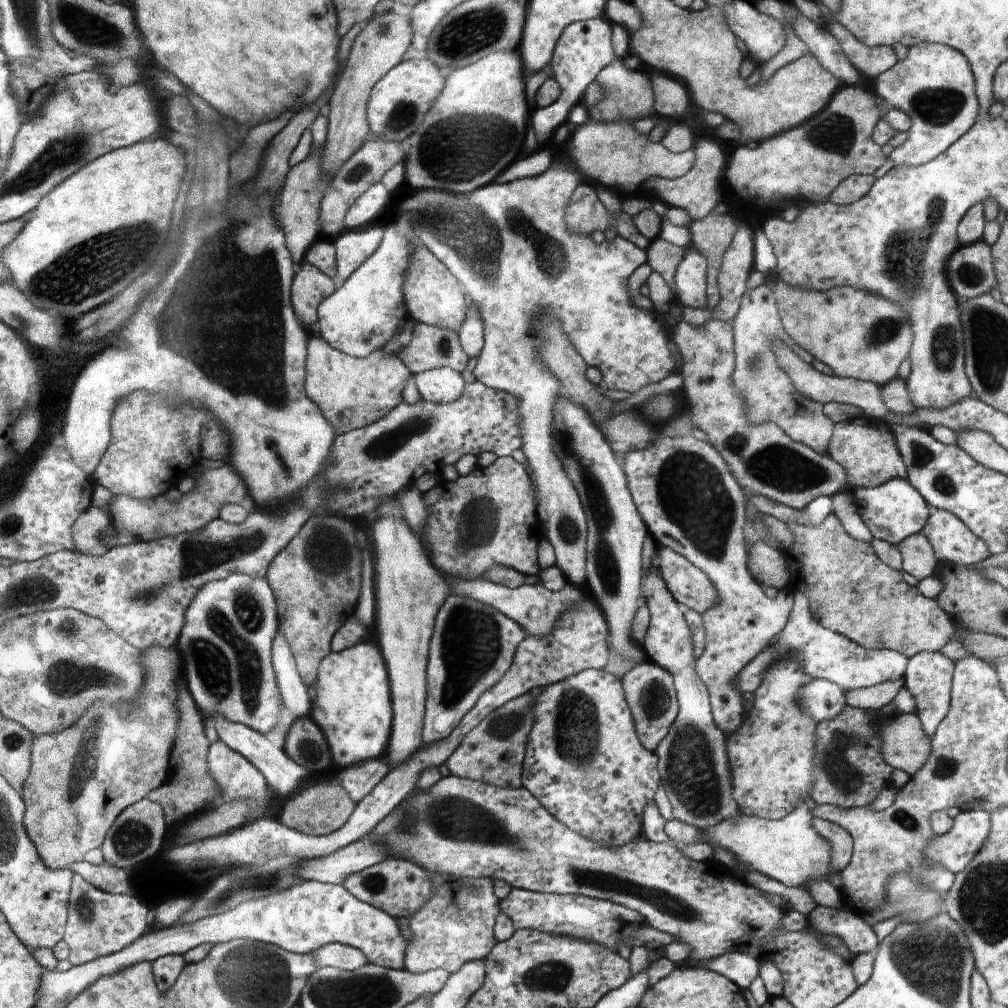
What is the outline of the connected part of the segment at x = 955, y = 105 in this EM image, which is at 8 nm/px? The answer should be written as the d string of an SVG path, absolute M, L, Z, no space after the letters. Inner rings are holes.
M922 43L912 46L904 60L878 75L872 84L889 107L903 110L911 117L909 137L904 144L894 147L889 156L894 167L917 167L930 162L978 122L980 108L970 62L963 53L948 45Z

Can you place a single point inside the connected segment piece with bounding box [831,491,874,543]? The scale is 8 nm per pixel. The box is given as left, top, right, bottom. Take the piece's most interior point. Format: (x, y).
(844, 507)

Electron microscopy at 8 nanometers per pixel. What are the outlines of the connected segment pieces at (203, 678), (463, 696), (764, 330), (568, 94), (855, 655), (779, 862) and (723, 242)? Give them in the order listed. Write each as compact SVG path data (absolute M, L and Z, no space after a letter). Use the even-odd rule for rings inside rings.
M236 571L227 579L211 580L201 588L187 612L187 624L177 650L182 650L188 662L190 690L206 712L222 713L233 721L244 720L246 726L262 734L278 728L287 719L271 652L276 635L280 632L278 614L278 598L265 576L250 576Z
M451 593L447 596L446 602L440 607L439 614L436 615L436 636L432 636L432 666L428 666L428 692L432 692L432 696L427 696L427 714L424 723L424 742L425 744L436 743L439 740L445 739L451 732L460 724L464 715L475 706L488 690L495 686L500 679L510 670L514 662L515 652L518 646L527 638L525 629L523 629L518 622L512 620L501 612L498 612L493 606L480 602L477 598L470 595L459 595L458 593Z
M767 282L747 287L741 298L738 314L730 322L734 328L735 368L732 384L735 392L747 400L747 416L756 425L777 424L793 441L808 445L817 453L826 455L830 451L831 436L835 423L822 411L823 404L808 398L796 390L790 377L780 368L775 352L771 348L774 339L782 339L788 348L805 363L815 358L798 342L792 340L785 328L778 300Z
M597 18L572 23L564 30L550 60L552 76L559 84L562 94L556 100L556 104L551 104L542 110L535 108L532 115L533 128L540 138L546 138L550 130L568 120L570 108L576 104L576 100L580 100L586 87L613 61L615 54L611 41L611 25L607 18Z
M796 591L794 594L794 610L791 612L787 626L783 628L775 642L777 650L772 648L756 655L746 668L740 672L735 680L735 688L740 692L752 694L761 683L766 669L771 662L780 655L796 653L801 658L803 667L814 679L824 679L840 685L847 692L850 689L871 687L887 680L902 679L907 670L908 659L903 654L892 649L865 649L846 636L835 633L833 630L822 626L814 620L809 606L809 596L804 591Z
M803 803L800 804L799 808L796 807L790 815L780 820L766 820L760 817L742 817L740 815L736 821L721 822L708 831L699 830L702 840L704 836L705 840L728 848L728 850L734 852L743 864L762 874L766 874L766 876L770 876L770 878L774 878L774 880L778 880L778 882L782 882L786 886L798 886L807 890L818 905L846 909L846 904L844 904L839 891L840 888L834 886L834 883L829 879L830 874L835 872L831 866L831 844L815 831L812 824L813 818L810 810Z
M712 210L703 219L692 220L689 230L691 231L691 244L711 264L708 267L708 286L716 286L716 274L718 274L722 256L734 242L735 232L739 230L732 210L724 215L714 214Z

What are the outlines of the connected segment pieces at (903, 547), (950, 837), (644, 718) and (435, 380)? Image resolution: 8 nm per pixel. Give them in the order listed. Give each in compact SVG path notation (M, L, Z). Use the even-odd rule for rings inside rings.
M916 533L897 544L903 556L903 570L915 576L918 581L933 576L938 568L939 560L931 541L923 534Z
M955 811L954 824L946 834L938 835L925 850L925 861L931 865L940 863L950 872L958 874L979 854L991 835L991 815L986 811Z
M648 660L642 664L635 664L620 679L627 703L630 705L638 740L646 750L655 753L658 743L668 734L679 711L672 675L666 669Z
M448 367L420 371L413 377L422 400L439 405L460 399L466 387L462 375Z

